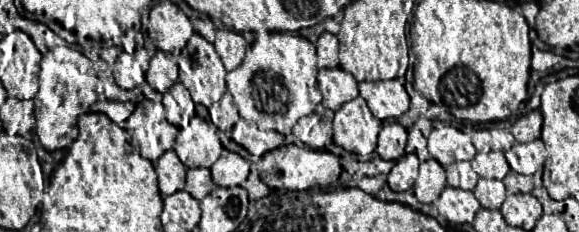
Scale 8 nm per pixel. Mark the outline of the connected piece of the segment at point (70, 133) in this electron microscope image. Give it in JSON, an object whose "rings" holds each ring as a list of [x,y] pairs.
{"rings":[[[71,45],[53,47],[43,55],[39,93],[35,95],[35,135],[45,151],[69,147],[77,137],[77,117],[97,101],[97,73],[91,61]]]}

